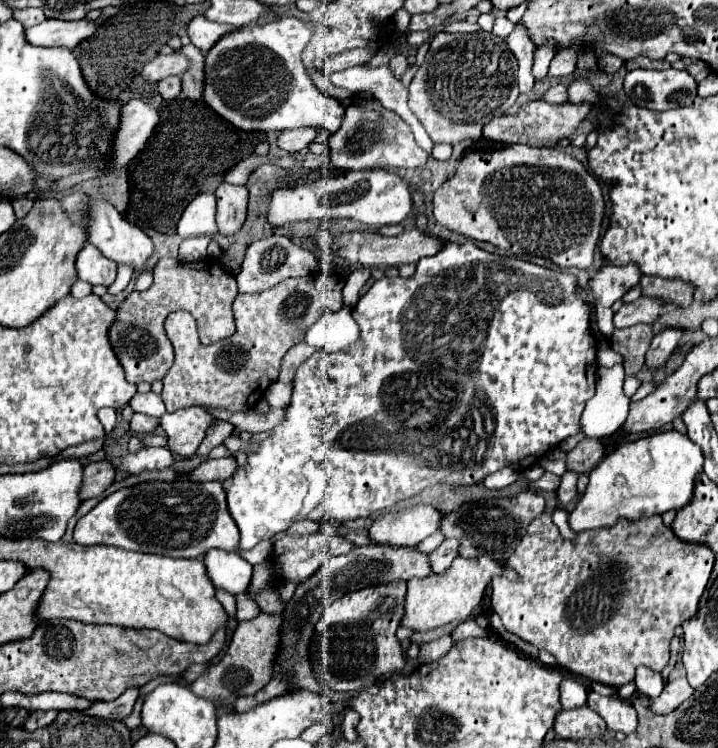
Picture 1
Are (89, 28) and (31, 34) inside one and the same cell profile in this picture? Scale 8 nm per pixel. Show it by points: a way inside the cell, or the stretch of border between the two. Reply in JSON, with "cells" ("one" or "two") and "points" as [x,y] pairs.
{"cells":"one","points":[[46,35]]}

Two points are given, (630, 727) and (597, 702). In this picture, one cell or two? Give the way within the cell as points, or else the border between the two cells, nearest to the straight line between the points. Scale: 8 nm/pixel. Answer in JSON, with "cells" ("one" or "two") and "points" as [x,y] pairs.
{"cells":"one","points":[[624,715]]}

